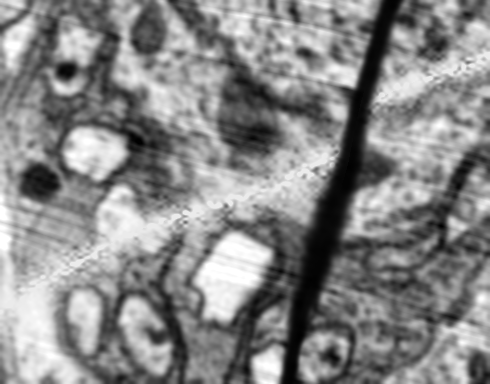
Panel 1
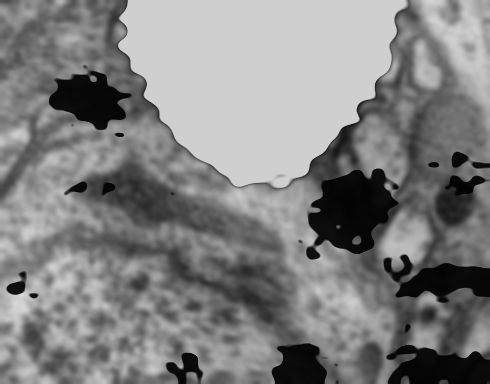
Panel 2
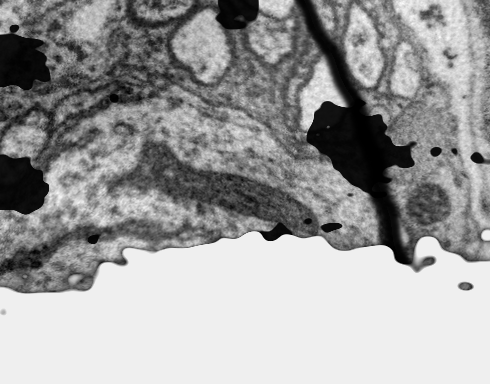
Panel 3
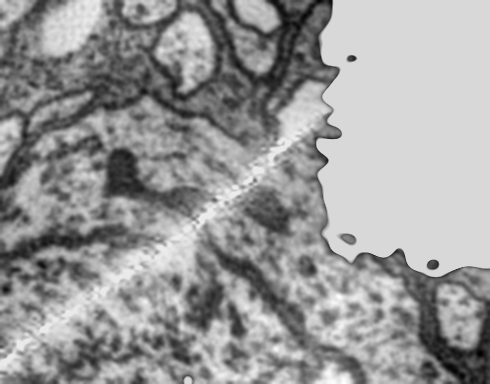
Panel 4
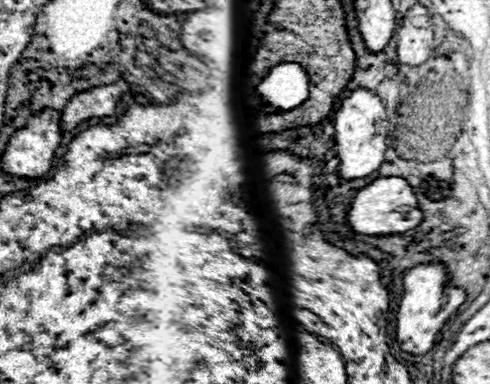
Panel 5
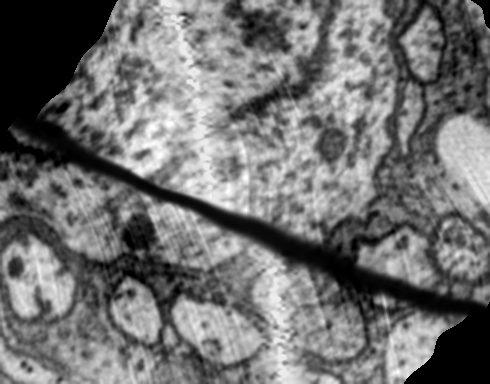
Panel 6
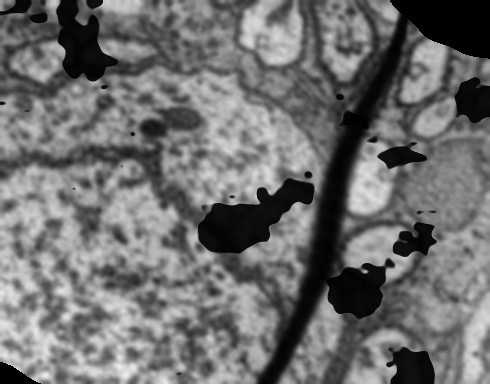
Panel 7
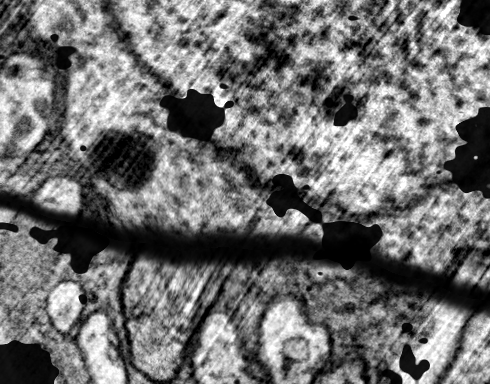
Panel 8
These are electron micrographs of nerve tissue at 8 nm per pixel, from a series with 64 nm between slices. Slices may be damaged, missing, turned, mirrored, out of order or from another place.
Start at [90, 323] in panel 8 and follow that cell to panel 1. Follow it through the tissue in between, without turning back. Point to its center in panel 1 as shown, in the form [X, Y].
[149, 343]

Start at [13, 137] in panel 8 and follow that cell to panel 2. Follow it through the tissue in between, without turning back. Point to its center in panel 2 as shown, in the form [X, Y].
[428, 329]

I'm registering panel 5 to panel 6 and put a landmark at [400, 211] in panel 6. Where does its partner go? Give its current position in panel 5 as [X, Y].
[174, 47]

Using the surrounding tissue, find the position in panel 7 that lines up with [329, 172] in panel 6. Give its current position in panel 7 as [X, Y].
[203, 116]

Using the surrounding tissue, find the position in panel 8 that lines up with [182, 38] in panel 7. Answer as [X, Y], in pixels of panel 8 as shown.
[379, 305]

